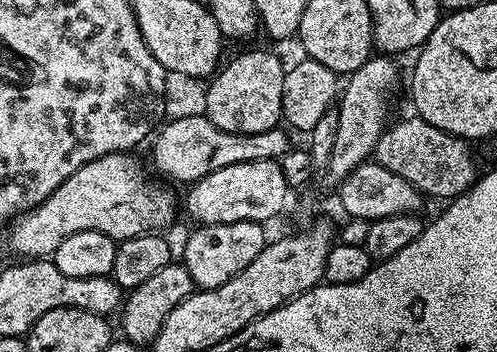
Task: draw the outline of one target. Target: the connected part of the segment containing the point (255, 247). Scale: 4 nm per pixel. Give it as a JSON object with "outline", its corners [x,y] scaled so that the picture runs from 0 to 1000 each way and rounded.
{"outline":[[[471,631],[469,636],[437,636],[435,642],[400,642],[376,676],[368,699],[364,741],[380,773],[394,815],[402,824],[427,824],[477,784],[529,713],[541,685],[531,645],[519,631]]]}

